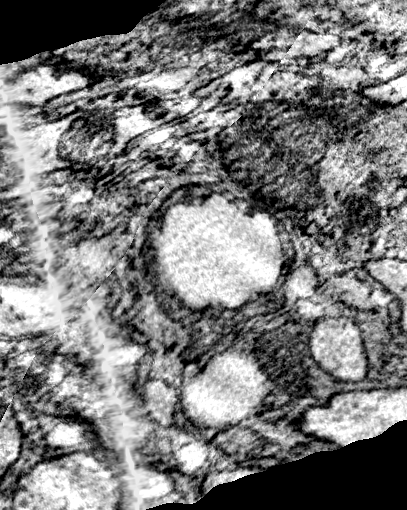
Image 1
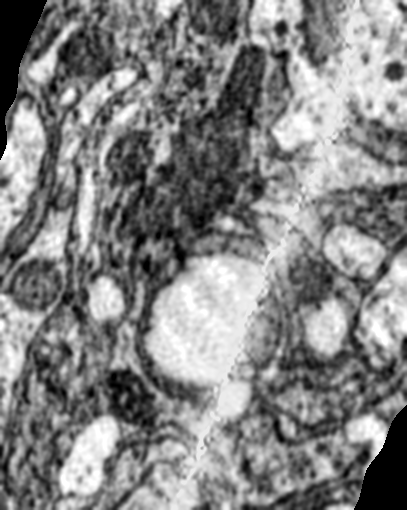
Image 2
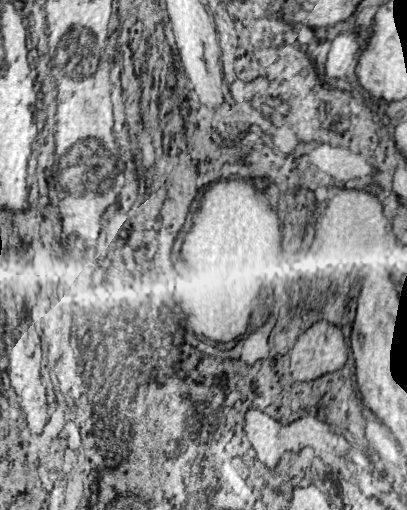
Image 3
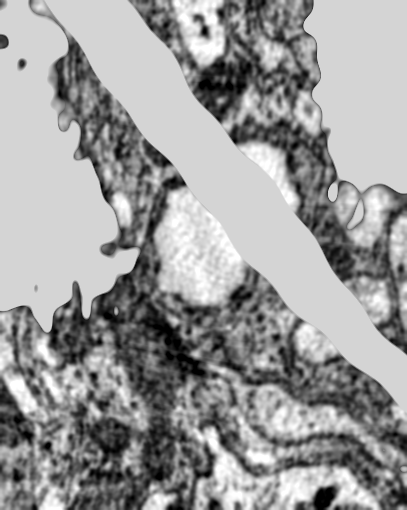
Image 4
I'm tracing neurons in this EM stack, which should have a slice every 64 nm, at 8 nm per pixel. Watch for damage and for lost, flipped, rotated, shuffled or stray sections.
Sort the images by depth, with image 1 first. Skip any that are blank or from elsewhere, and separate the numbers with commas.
1, 3, 4, 2

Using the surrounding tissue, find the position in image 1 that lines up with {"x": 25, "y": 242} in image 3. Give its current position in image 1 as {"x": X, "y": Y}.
{"x": 143, "y": 72}

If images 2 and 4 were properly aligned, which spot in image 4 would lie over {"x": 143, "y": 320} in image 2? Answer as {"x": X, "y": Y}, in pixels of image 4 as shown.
{"x": 154, "y": 217}

